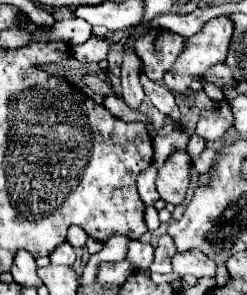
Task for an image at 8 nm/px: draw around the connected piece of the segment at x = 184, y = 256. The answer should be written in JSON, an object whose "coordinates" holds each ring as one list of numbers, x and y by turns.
{"coordinates":[[200,251,176,253,172,259,172,269,176,275,194,275,194,277,216,277,216,263,202,255]]}

